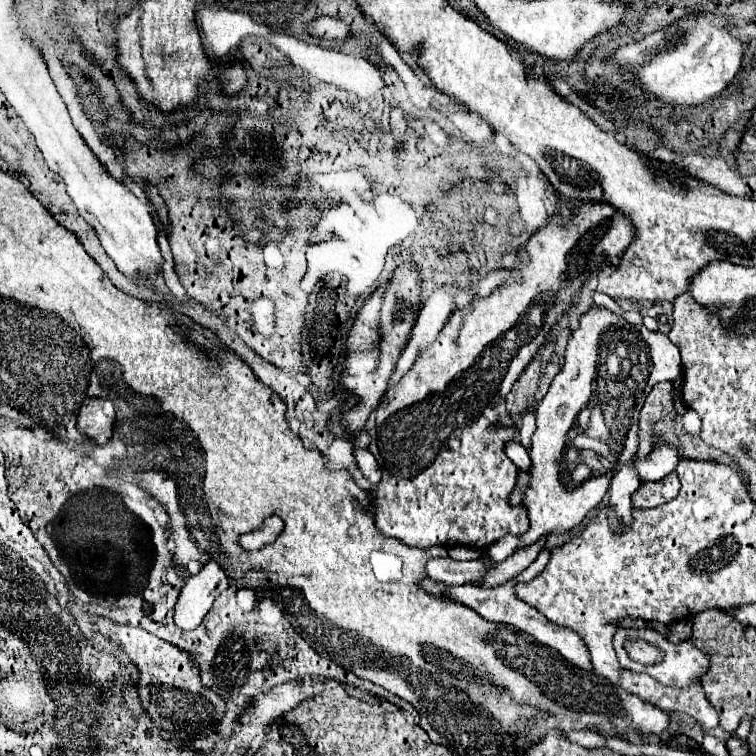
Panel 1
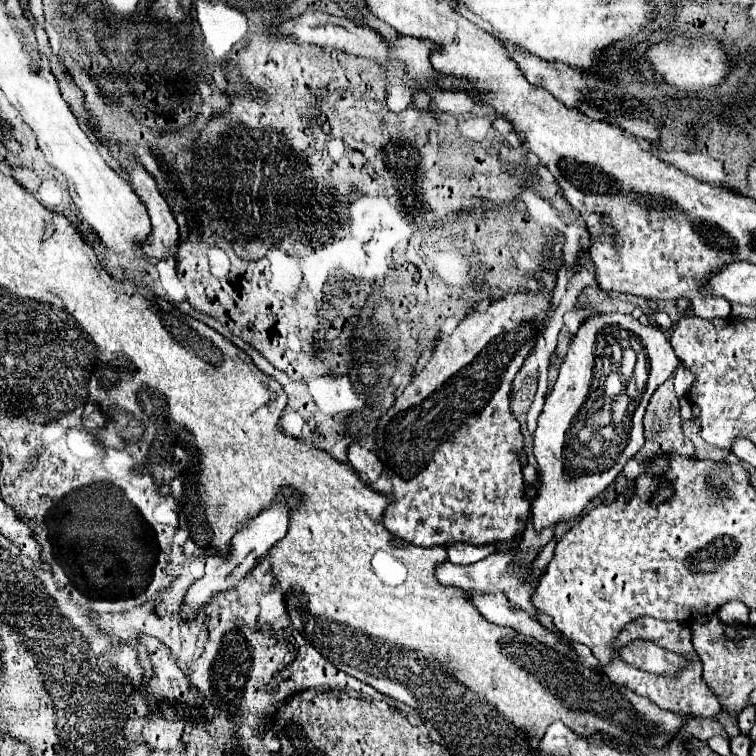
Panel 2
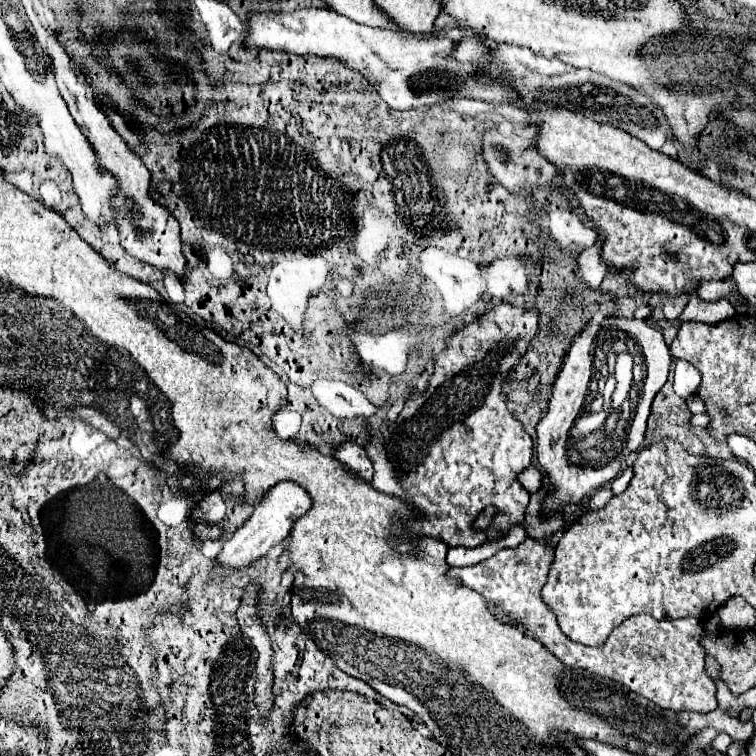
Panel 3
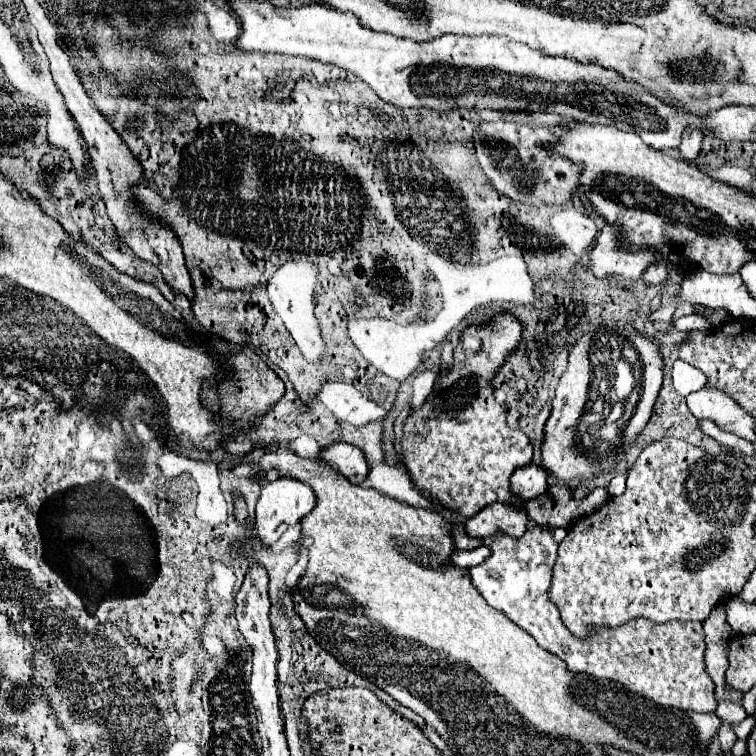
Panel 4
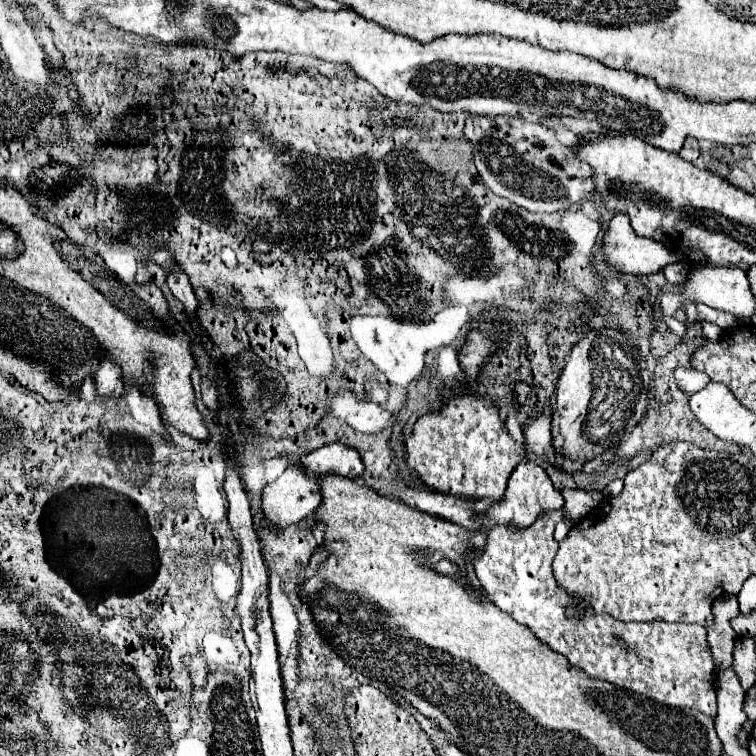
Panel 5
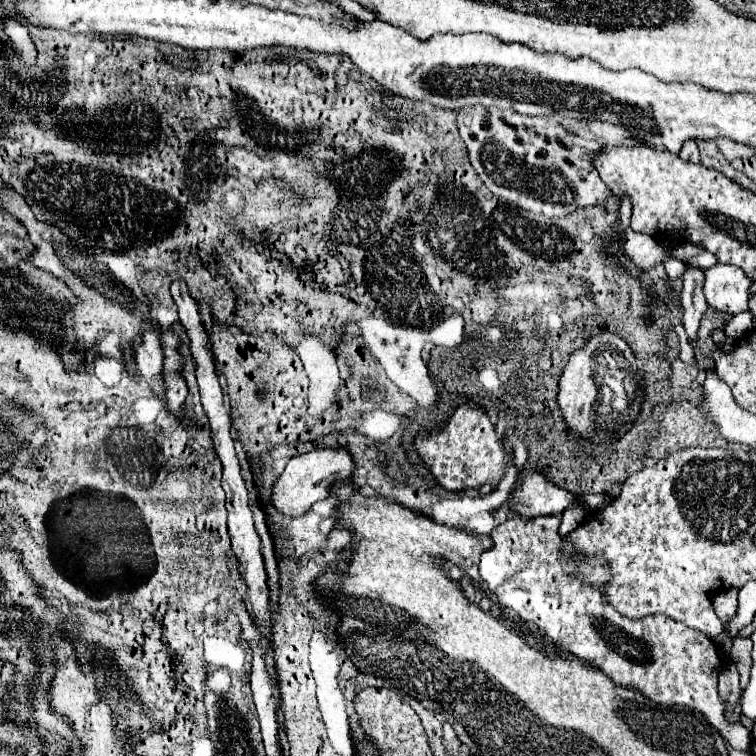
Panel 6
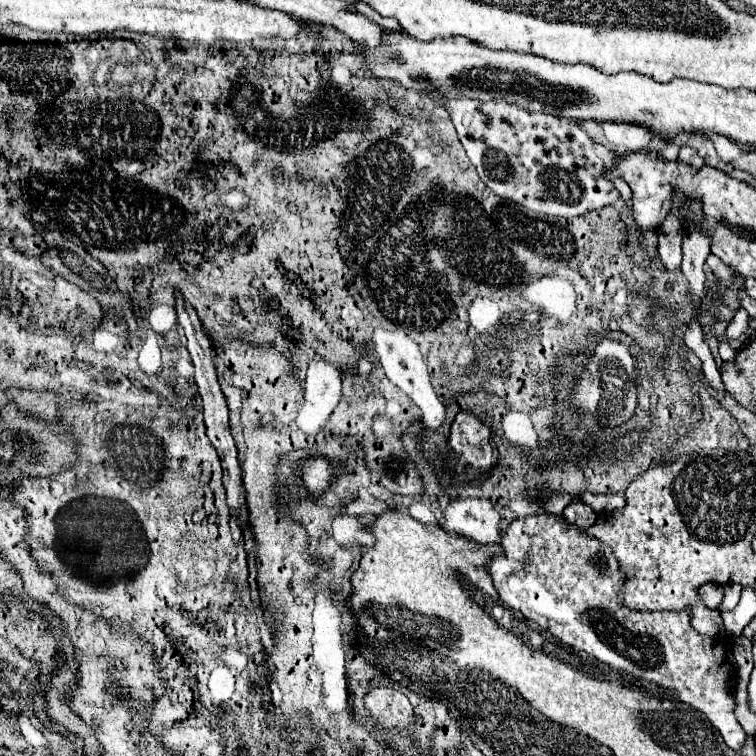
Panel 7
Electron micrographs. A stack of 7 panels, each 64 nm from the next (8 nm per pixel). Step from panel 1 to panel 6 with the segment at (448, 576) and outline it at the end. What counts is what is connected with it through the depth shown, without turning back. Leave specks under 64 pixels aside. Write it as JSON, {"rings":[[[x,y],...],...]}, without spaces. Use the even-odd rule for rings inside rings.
{"rings":[[[536,516],[536,518],[512,518],[492,530],[494,546],[482,554],[480,576],[488,582],[488,588],[498,596],[504,608],[512,608],[524,620],[534,622],[544,634],[548,634],[564,650],[578,658],[584,658],[604,670],[616,684],[636,688],[650,700],[666,706],[690,706],[702,712],[708,722],[718,728],[721,735],[736,750],[750,750],[750,732],[740,723],[729,724],[726,720],[726,704],[718,694],[718,674],[722,670],[723,657],[718,646],[702,632],[688,628],[682,622],[668,618],[666,614],[654,614],[630,620],[618,614],[606,602],[606,586],[612,580],[608,562],[602,556],[582,556],[576,552],[568,556],[564,552],[564,536],[558,534],[558,516]]]}

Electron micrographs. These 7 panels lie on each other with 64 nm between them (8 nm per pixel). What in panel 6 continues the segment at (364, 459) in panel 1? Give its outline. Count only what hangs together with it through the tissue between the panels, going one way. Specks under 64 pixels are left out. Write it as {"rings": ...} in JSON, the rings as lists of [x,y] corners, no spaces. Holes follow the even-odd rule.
{"rings":[[[322,448],[322,450],[300,454],[286,464],[286,470],[282,472],[276,486],[272,488],[272,502],[284,516],[302,516],[310,510],[314,502],[324,500],[334,484],[350,478],[352,470],[354,470],[352,456],[342,448],[340,450]]]}

